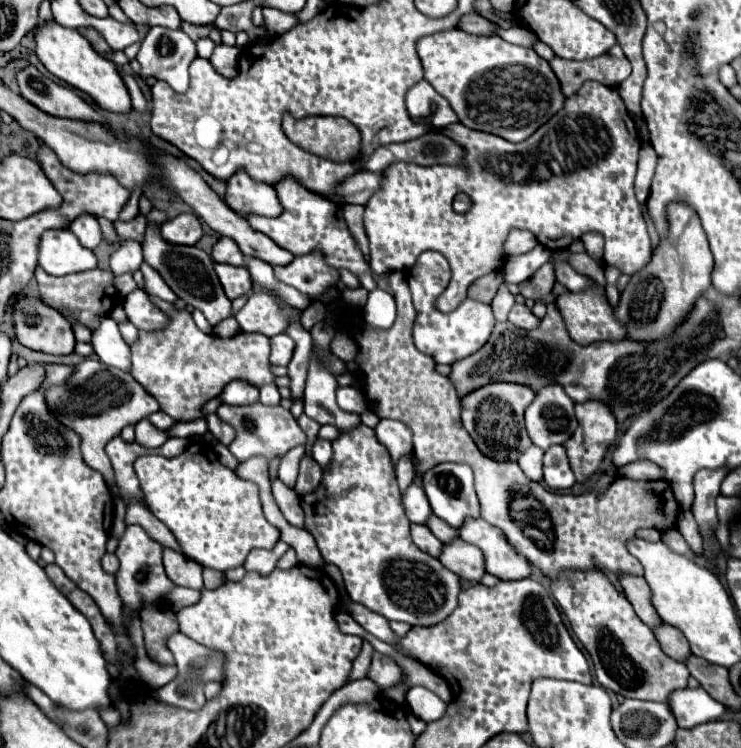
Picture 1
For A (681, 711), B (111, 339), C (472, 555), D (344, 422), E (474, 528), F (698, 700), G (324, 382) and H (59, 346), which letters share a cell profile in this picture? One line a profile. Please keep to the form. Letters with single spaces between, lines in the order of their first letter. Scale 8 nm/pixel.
A F
B
C
D G
E
H

